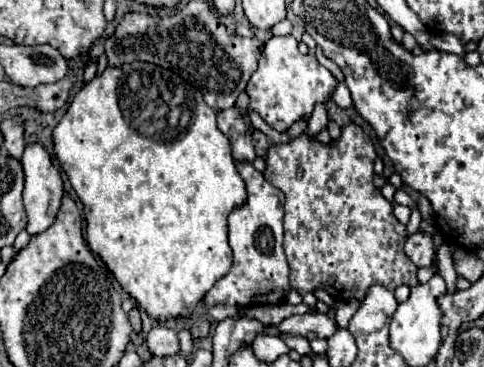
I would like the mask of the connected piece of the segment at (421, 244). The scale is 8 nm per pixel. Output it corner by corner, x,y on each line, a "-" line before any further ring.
415,232
405,242
405,254
419,266
419,268
431,268
437,262
433,238
429,232

